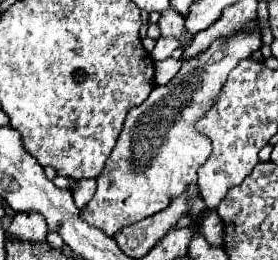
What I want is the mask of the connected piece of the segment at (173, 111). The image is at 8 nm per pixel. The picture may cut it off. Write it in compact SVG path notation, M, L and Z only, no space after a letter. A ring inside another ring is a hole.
M260 25L252 31L236 31L232 37L214 39L206 51L182 61L178 75L170 83L156 85L150 97L126 115L116 147L106 161L102 177L98 177L98 189L86 209L80 211L80 217L114 237L118 229L166 209L172 197L194 183L196 171L212 153L210 139L196 131L196 121L214 105L228 73L260 47Z

